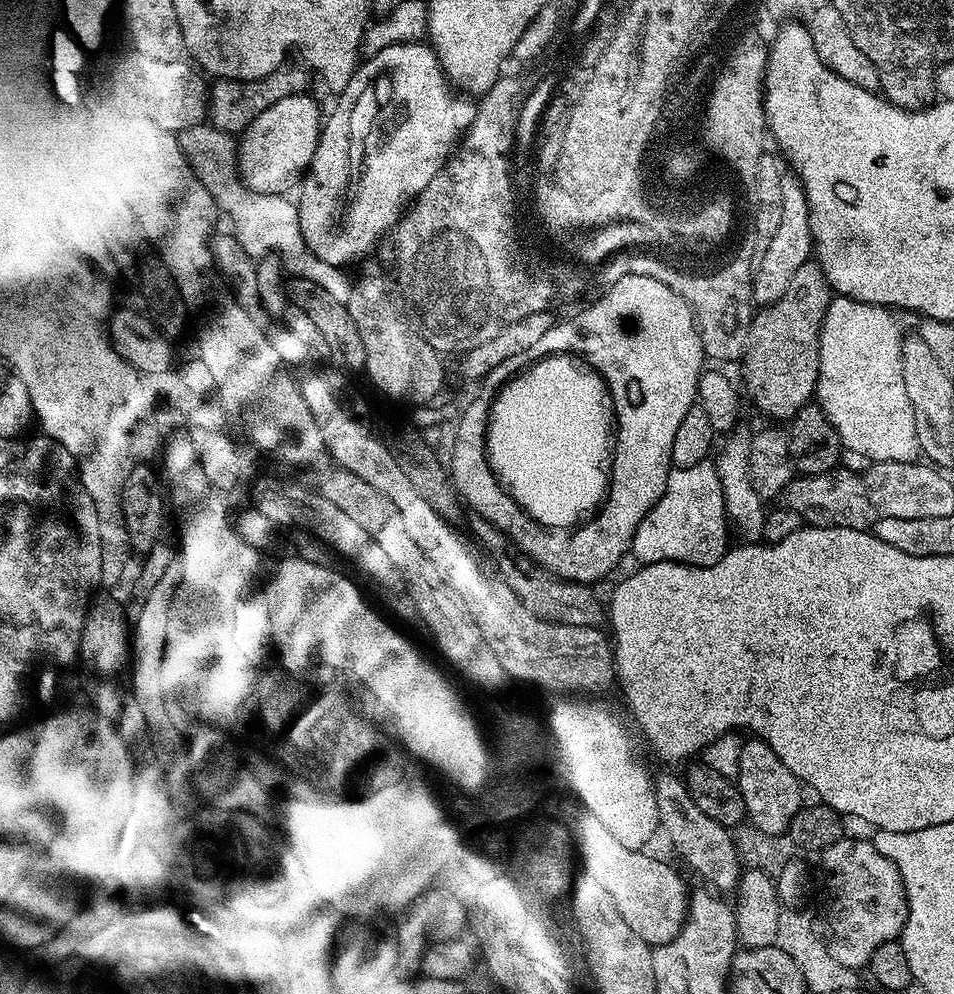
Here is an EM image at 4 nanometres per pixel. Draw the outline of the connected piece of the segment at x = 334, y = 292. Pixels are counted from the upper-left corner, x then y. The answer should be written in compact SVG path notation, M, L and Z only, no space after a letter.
M215 126L195 127L187 133L186 151L188 160L200 175L206 190L210 190L217 209L232 219L232 224L236 227L234 229L236 240L246 250L248 256L263 258L279 254L287 271L293 277L314 282L322 286L322 290L329 292L333 298L338 298L338 302L347 304L353 284L345 284L344 279L340 279L332 267L320 268L317 260L305 255L308 247L306 244L300 244L300 239L304 235L296 225L296 221L300 219L299 207L293 201L291 204L287 195L262 194L254 191L247 183L240 184L242 173L238 159L238 140L233 133L222 132Z

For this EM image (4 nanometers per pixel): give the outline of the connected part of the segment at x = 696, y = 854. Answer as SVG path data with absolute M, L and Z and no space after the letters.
M664 772L654 780L656 801L660 811L660 828L676 843L676 848L688 859L688 864L700 876L709 876L721 893L739 889L742 861L733 833L719 824L694 802L685 781L672 772Z

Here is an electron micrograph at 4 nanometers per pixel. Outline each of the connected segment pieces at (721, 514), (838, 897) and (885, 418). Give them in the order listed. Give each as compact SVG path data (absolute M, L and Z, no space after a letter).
M705 462L685 468L673 467L668 473L668 485L662 498L658 498L658 502L638 526L630 552L633 557L636 555L640 559L641 565L673 560L675 564L693 564L699 568L714 566L714 562L722 559L730 547L728 532L730 534L730 523L726 506L723 504L722 483L719 481L715 463Z
M845 838L834 842L823 849L820 864L824 867L824 884L828 887L828 901L824 904L824 924L828 927L827 946L841 969L860 968L871 961L874 950L882 946L882 942L897 939L904 930L908 917L908 899L904 883L900 877L896 863L886 854L882 854L872 844L871 839L851 840Z
M833 295L828 303L826 318L822 322L820 331L820 381L816 383L815 399L818 401L821 410L830 418L834 430L840 436L841 445L852 452L857 452L860 456L865 456L868 462L906 462L911 464L921 459L920 443L916 433L916 423L914 422L914 406L910 406L910 397L906 395L905 379L902 378L902 333L900 334L900 324L895 320L893 313L882 304L867 304L852 300L848 296Z

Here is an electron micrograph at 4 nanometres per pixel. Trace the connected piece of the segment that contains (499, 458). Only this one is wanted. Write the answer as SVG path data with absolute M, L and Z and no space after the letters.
M556 348L556 352L549 354L544 352L542 360L537 360L535 364L522 364L519 372L508 372L508 376L504 376L504 380L496 380L496 388L492 388L492 396L488 396L488 408L484 408L484 464L488 464L488 476L492 476L492 480L496 480L496 488L500 488L500 492L505 492L507 496L516 503L516 508L520 508L520 512L524 512L524 516L528 516L528 520L532 520L532 524L536 524L536 528L540 528L540 532L552 532L552 528L557 528L562 523L560 516L564 512L564 488L600 488L596 490L611 490L616 485L616 456L620 456L620 404L614 403L614 378L612 375L601 375L591 364L588 363L588 352L584 352L584 348Z

